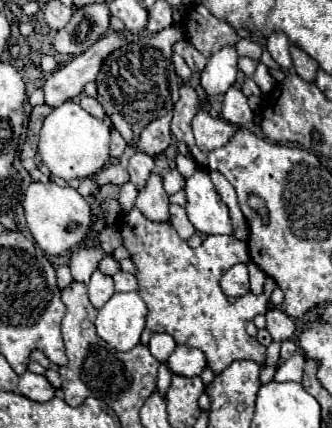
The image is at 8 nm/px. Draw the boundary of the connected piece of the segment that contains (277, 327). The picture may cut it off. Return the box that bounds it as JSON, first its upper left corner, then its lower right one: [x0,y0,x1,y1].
[266,309,294,341]

